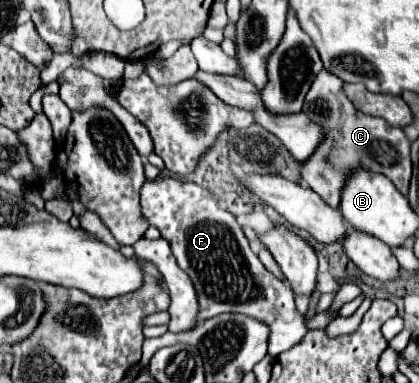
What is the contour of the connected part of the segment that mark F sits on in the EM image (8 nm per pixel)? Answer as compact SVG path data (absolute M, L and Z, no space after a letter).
M159 174L141 188L141 208L149 224L159 228L161 236L169 242L179 268L189 274L197 290L199 322L223 312L257 318L271 330L269 354L273 358L303 340L307 334L307 320L295 308L293 290L265 270L257 254L253 254L235 216L223 210L209 190L195 182Z

